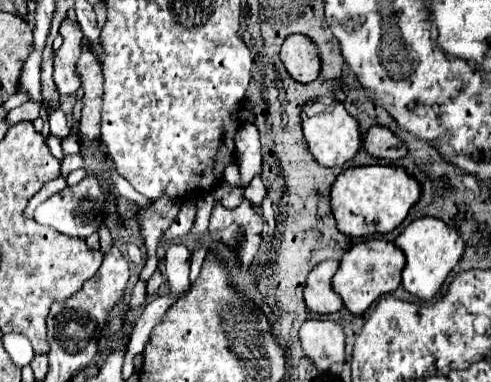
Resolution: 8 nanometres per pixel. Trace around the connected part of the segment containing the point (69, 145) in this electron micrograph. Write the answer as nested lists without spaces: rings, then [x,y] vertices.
[[[72,127],[72,131],[70,131],[70,135],[62,141],[62,149],[64,149],[66,155],[80,151],[80,143],[78,143],[78,135],[74,133],[74,127]]]

